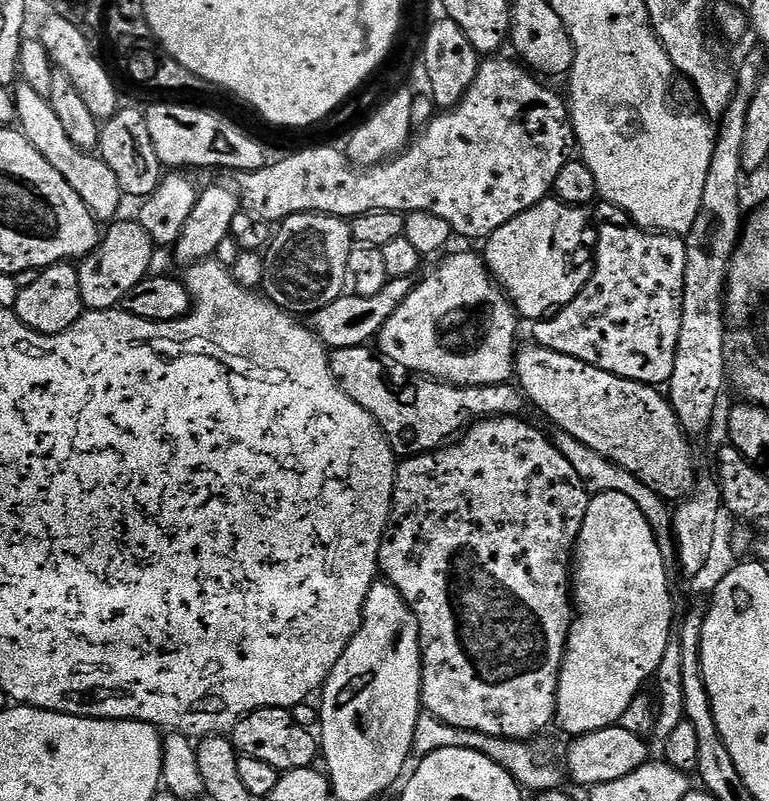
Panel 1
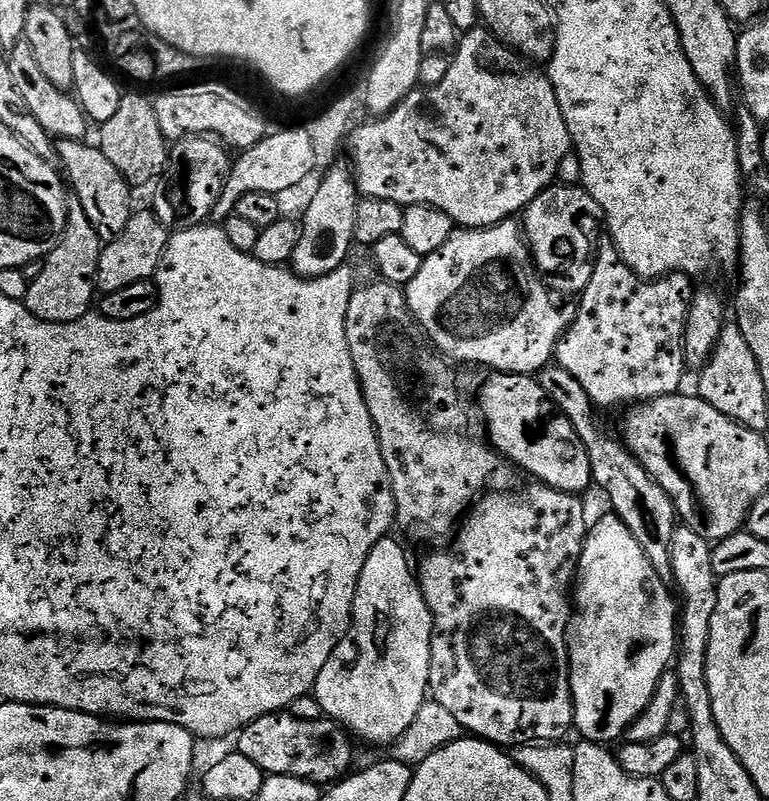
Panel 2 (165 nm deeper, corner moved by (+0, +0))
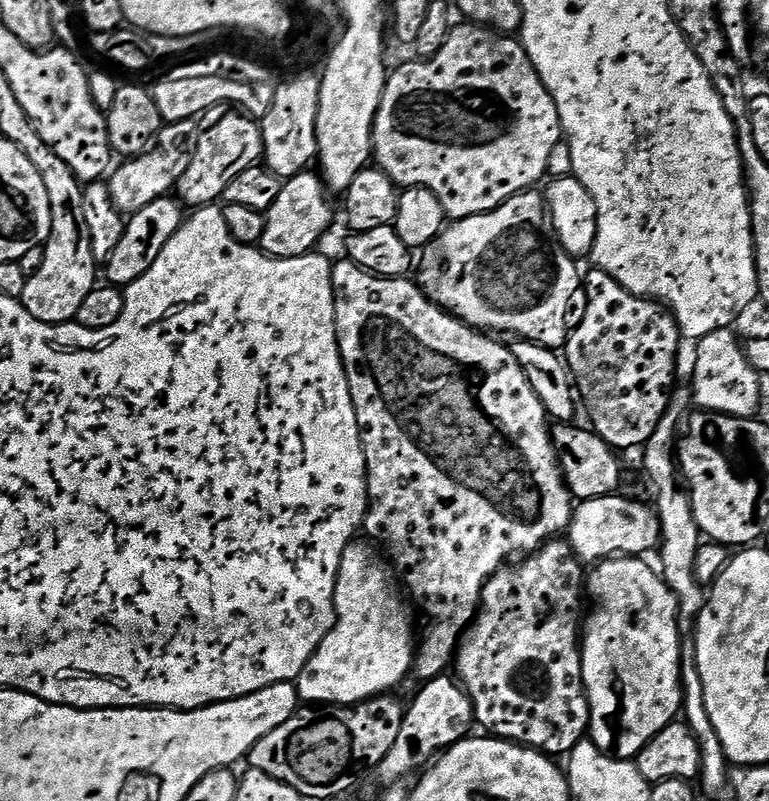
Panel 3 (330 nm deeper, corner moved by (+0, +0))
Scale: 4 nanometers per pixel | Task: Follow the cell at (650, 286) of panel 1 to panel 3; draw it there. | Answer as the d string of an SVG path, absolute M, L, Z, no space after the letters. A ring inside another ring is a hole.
M599 270L587 273L582 284L583 299L588 299L584 317L580 325L571 329L566 345L566 363L572 371L572 379L579 395L582 408L588 411L591 427L610 447L643 449L649 438L658 430L658 422L668 409L668 401L677 387L676 355L680 352L682 337L680 327L671 311L658 300L647 300L645 296L635 296L621 284L614 282L610 274Z

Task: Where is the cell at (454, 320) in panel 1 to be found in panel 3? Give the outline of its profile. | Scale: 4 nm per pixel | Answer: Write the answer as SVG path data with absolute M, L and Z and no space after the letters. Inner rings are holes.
M540 190L519 192L505 204L470 218L451 221L434 243L423 249L418 260L418 283L445 312L457 316L464 324L488 334L509 332L512 338L529 340L553 350L560 350L568 343L570 323L568 311L572 299L582 292L582 272L576 269L577 261L557 240L552 231L552 218L548 215L548 201Z

